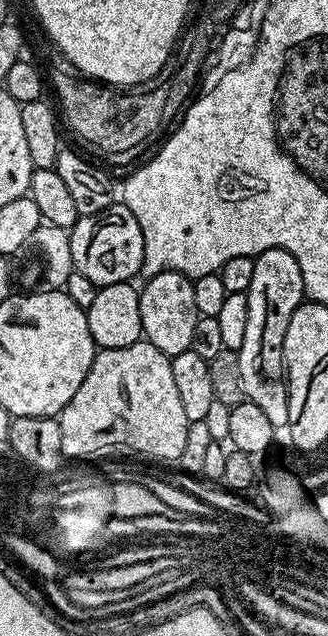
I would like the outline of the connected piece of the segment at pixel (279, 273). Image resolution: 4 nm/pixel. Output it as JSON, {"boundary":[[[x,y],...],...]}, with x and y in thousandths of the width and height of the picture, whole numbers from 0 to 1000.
{"boundary":[[[823,392],[793,398],[777,406],[771,445],[759,445],[750,464],[759,470],[759,503],[747,514],[747,539],[735,539],[735,546],[723,552],[735,571],[741,621],[750,629],[784,634],[784,640],[796,640],[796,646],[808,646],[820,665],[863,671],[875,665],[875,602],[866,597],[863,577],[869,520],[881,520],[881,502],[893,502],[893,489],[905,489],[905,483],[921,480],[930,472],[918,420],[905,420],[905,407],[893,407],[893,401],[866,392]]]}

